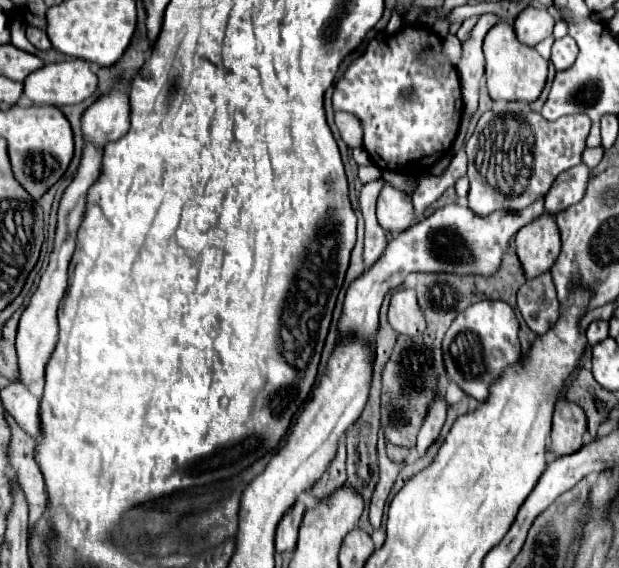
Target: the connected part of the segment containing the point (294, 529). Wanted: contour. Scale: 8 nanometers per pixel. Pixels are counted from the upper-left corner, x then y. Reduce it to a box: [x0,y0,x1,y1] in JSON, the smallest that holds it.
[276,502,306,552]

